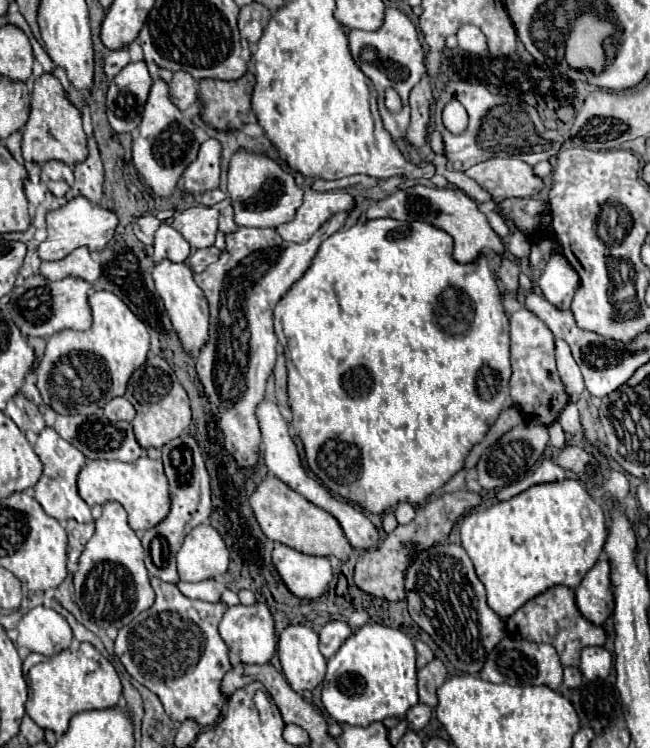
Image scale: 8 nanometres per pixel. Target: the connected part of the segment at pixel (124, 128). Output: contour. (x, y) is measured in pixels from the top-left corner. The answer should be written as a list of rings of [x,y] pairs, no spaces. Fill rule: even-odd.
[[[144,62],[128,64],[110,82],[106,94],[106,116],[114,132],[132,134],[138,128],[150,86],[152,78]]]

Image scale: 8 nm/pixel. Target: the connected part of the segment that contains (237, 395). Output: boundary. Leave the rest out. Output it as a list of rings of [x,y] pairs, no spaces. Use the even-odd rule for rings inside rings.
[[[336,214],[336,216],[330,218],[330,220],[328,220],[328,222],[326,222],[326,224],[324,224],[324,226],[322,226],[322,228],[320,228],[308,242],[306,242],[306,244],[286,242],[286,240],[282,240],[282,236],[280,236],[274,228],[244,228],[244,226],[240,226],[236,232],[226,234],[226,248],[222,250],[218,262],[210,264],[202,274],[194,274],[196,284],[202,288],[202,292],[206,294],[206,298],[208,298],[208,302],[210,302],[210,340],[208,340],[208,344],[202,348],[202,352],[200,352],[198,360],[196,360],[196,372],[198,372],[198,378],[200,378],[202,386],[204,386],[206,396],[208,396],[208,400],[210,400],[210,404],[212,404],[216,416],[218,416],[218,428],[220,428],[222,434],[224,434],[224,446],[226,446],[226,450],[234,456],[234,460],[236,460],[236,464],[238,464],[240,470],[242,470],[242,468],[250,468],[250,472],[254,474],[254,468],[258,466],[258,458],[260,458],[258,452],[260,452],[262,432],[260,432],[258,418],[256,418],[256,406],[266,398],[266,380],[268,380],[268,376],[272,374],[272,368],[274,368],[274,362],[276,362],[276,344],[278,344],[278,338],[276,338],[276,334],[274,334],[274,326],[272,326],[272,310],[274,310],[274,306],[280,302],[280,298],[290,290],[290,286],[292,286],[292,284],[294,284],[294,282],[308,270],[308,266],[310,266],[310,262],[312,262],[312,258],[314,258],[318,246],[320,246],[328,236],[332,236],[336,230],[340,230],[340,228],[344,226],[346,218],[348,218],[348,214]]]

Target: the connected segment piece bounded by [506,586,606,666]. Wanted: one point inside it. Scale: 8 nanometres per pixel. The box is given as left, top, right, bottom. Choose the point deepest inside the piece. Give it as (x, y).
(552, 617)

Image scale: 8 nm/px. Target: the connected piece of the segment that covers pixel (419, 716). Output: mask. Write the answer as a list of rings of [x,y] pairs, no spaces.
[[[416,704],[406,712],[406,720],[410,724],[410,730],[418,732],[420,728],[424,728],[430,722],[432,716],[432,708],[428,704]]]

